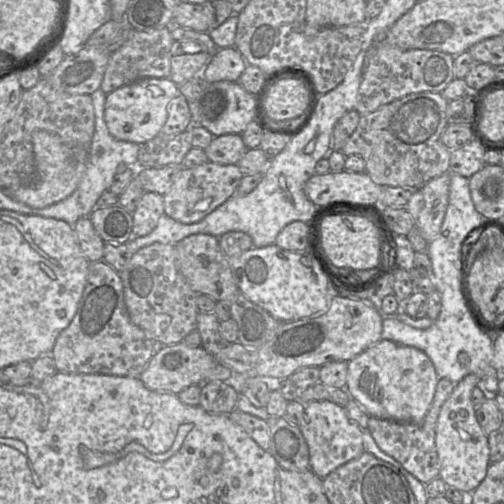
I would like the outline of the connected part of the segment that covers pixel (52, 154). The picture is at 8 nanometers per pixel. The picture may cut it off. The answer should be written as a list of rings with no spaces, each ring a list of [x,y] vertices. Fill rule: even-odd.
[[[36,130],[32,134],[35,157],[35,180],[15,191],[6,191],[10,196],[29,207],[45,208],[70,196],[80,183],[86,169],[87,151],[76,151],[57,135]]]

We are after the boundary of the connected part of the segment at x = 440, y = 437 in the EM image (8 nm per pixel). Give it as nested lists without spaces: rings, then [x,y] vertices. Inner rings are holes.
[[[469,374],[456,383],[453,392],[443,404],[437,424],[435,444],[438,454],[439,477],[450,487],[461,492],[473,492],[483,481],[490,466],[488,436],[476,418],[471,393],[480,381],[478,374]]]

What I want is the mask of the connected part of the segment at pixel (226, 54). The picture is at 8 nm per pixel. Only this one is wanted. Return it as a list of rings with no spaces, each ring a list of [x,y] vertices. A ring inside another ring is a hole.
[[[233,46],[218,49],[201,72],[207,83],[217,81],[237,82],[246,68],[246,60]]]

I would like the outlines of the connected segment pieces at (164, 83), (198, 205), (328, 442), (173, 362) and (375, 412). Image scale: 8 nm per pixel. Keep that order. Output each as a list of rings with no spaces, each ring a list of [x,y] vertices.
[[[144,78],[115,89],[106,96],[104,118],[109,133],[116,139],[143,144],[158,135],[168,116],[169,102],[179,93],[170,78]]]
[[[208,161],[199,166],[181,169],[169,191],[163,195],[164,212],[184,224],[199,222],[235,194],[243,176],[236,164],[223,165]]]
[[[323,400],[323,401],[314,401],[314,402],[310,402],[305,404],[306,408],[304,411],[304,415],[302,418],[302,422],[299,425],[299,428],[304,436],[304,439],[308,445],[308,449],[309,449],[309,461],[310,461],[310,467],[311,470],[320,478],[325,478],[328,474],[330,474],[331,472],[333,472],[335,469],[337,469],[338,467],[344,465],[345,463],[359,457],[363,452],[364,452],[364,446],[363,446],[363,430],[368,430],[368,429],[362,429],[361,427],[359,427],[359,425],[352,421],[347,413],[344,407],[341,407],[331,401],[328,400]]]
[[[179,342],[167,345],[159,353],[153,355],[139,375],[139,379],[149,390],[178,394],[192,385],[208,383],[208,375],[217,364],[215,357],[203,347],[189,347]]]
[[[381,339],[348,362],[346,390],[371,417],[417,425],[433,402],[439,379],[423,351]]]

